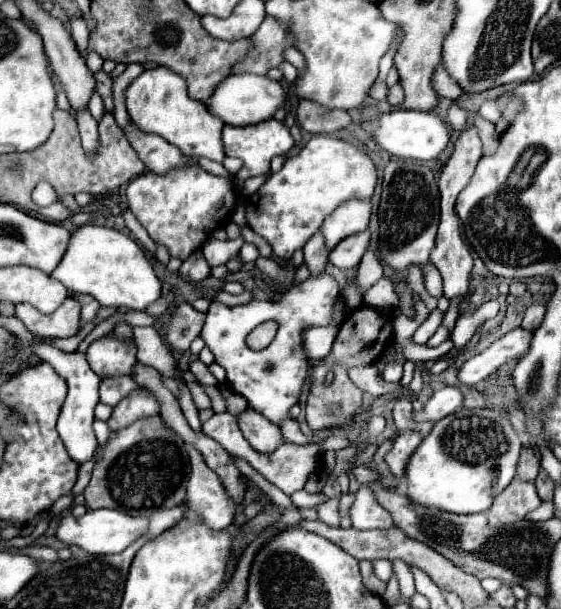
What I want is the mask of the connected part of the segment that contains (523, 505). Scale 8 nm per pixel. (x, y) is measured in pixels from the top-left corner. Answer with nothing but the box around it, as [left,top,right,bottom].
[486,479,542,527]

